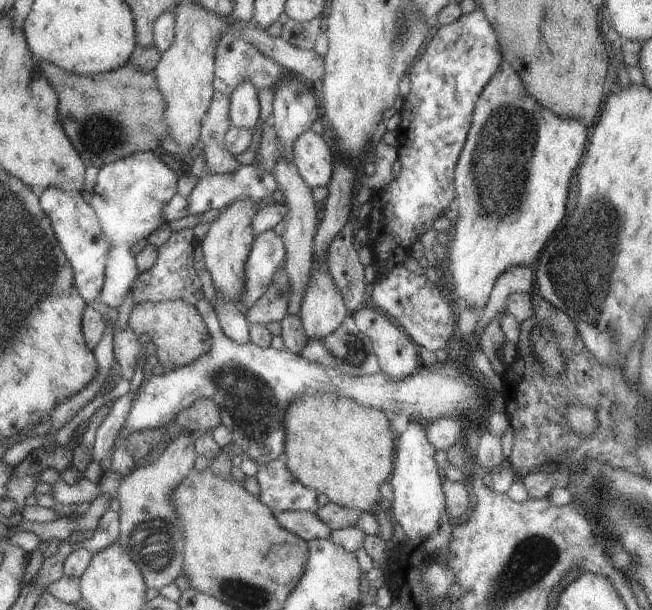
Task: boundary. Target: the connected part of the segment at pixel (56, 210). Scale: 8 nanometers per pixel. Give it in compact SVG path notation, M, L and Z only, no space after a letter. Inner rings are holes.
M44 188L38 191L42 210L50 217L55 235L72 266L75 284L85 302L101 301L105 283L106 261L112 244L102 232L102 226L94 207L84 200L81 191L64 191Z

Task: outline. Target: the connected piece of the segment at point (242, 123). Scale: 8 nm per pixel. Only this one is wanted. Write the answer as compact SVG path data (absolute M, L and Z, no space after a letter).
M244 80L231 92L230 120L236 128L256 128L260 120L260 104L257 88Z

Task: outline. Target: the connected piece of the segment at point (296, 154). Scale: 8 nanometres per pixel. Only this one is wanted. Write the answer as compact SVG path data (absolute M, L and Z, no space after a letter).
M308 129L292 144L292 160L310 188L327 187L334 172L334 154L319 133Z

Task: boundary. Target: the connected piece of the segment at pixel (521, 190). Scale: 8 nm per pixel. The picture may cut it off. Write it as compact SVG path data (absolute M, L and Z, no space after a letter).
M505 59L480 93L472 126L461 150L455 170L455 204L459 219L453 225L446 266L454 278L454 301L472 306L482 318L496 279L512 266L524 266L538 260L552 232L566 216L570 180L582 162L587 148L586 124L552 114L528 94L518 72Z

